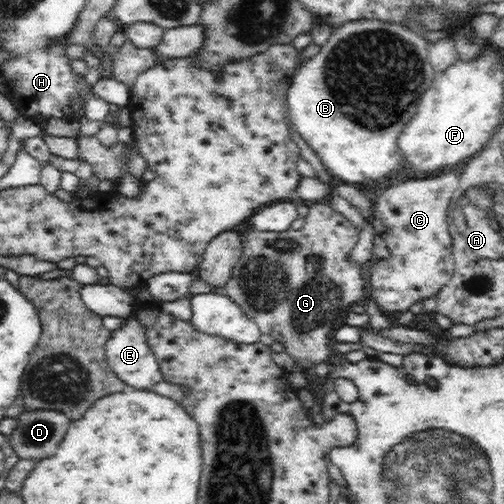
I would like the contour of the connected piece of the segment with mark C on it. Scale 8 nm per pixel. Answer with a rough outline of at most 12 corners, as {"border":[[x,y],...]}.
{"border":[[456,172],[374,200],[388,257],[366,265],[391,315],[437,298],[454,274]]}

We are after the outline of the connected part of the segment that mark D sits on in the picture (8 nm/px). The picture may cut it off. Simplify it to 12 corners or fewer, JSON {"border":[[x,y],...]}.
{"border":[[25,410],[9,441],[20,458],[56,452],[70,426],[55,410]]}

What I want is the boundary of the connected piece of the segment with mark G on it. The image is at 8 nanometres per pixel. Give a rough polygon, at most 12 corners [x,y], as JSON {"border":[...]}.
{"border":[[328,202],[238,233],[226,295],[300,366],[368,298]]}

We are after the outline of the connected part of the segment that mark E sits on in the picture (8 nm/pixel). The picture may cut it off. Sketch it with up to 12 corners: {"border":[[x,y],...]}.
{"border":[[133,313],[105,343],[110,369],[150,390],[162,373]]}

